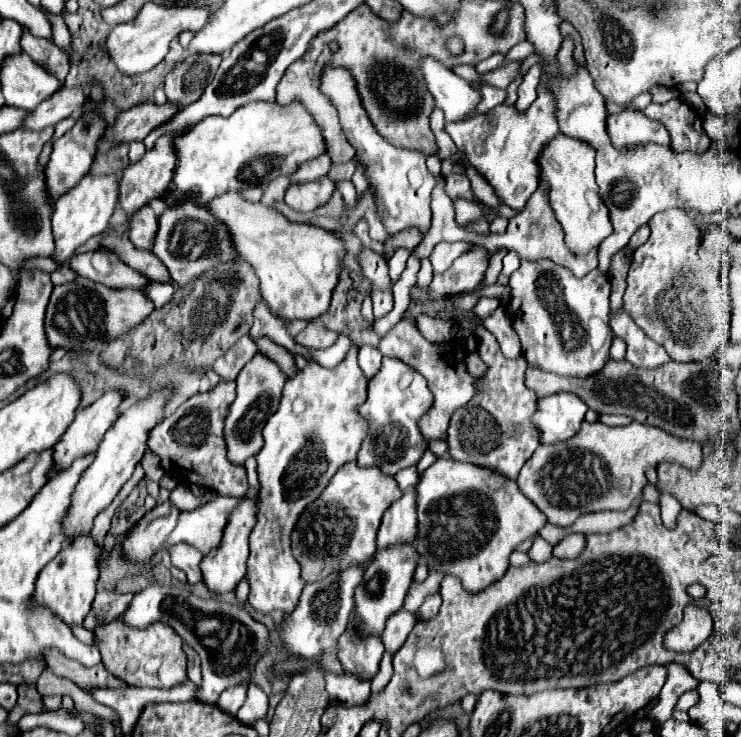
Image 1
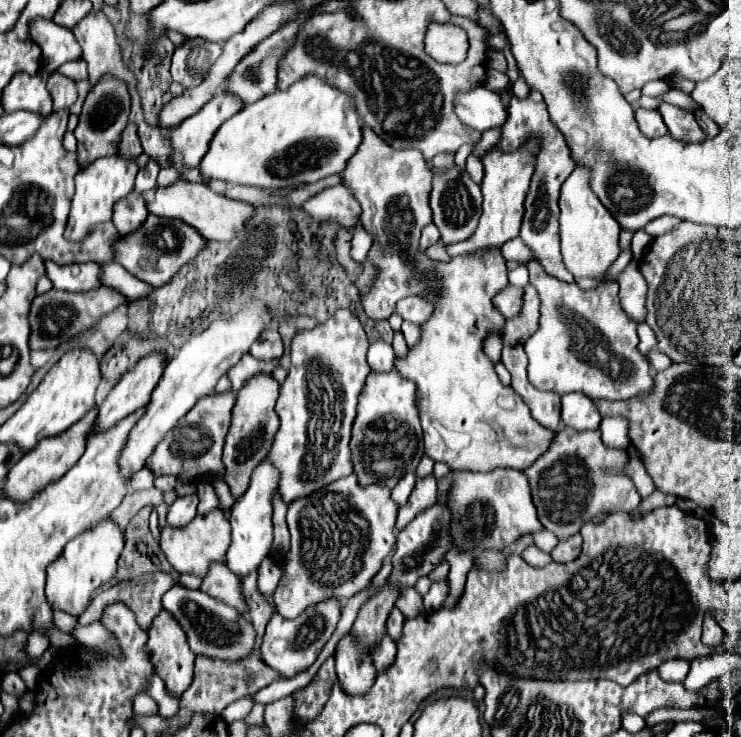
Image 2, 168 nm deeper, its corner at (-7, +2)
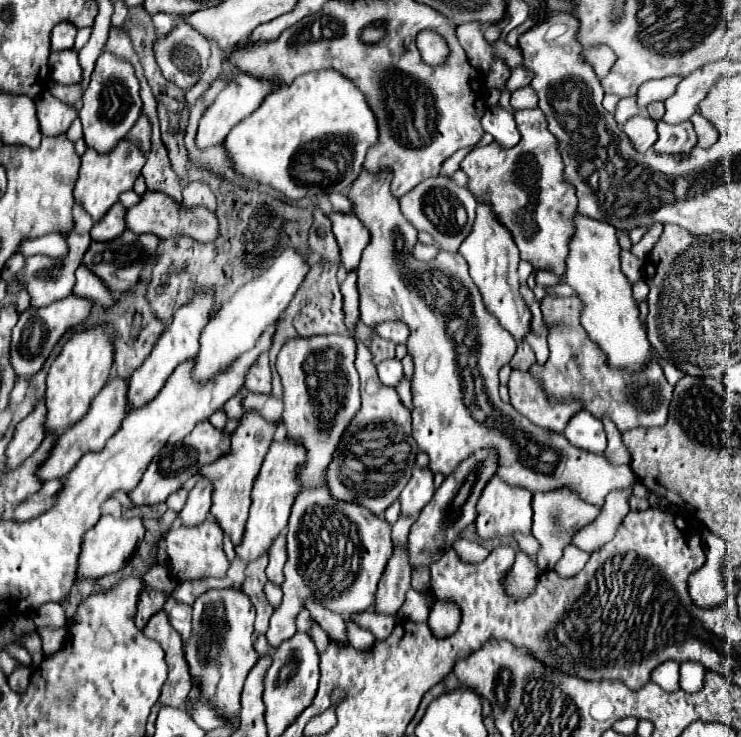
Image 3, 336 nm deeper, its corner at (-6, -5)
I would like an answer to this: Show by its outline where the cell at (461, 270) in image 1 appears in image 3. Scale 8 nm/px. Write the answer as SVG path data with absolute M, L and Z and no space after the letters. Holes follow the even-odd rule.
M394 320L394 322L382 322L378 324L378 328L374 328L382 338L386 340L392 340L394 344L404 344L410 336L410 330L404 322L400 320Z

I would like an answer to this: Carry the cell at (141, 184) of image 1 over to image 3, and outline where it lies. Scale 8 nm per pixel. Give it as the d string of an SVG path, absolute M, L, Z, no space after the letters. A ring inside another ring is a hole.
M240 72L232 82L226 84L226 88L216 96L214 104L202 114L200 126L196 132L196 146L198 148L212 148L224 142L228 132L246 116L250 116L264 100L264 96L272 92L272 84L262 84L262 80L254 80L254 76Z

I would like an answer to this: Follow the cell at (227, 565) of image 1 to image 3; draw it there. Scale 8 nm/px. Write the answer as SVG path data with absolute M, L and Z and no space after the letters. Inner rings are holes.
M284 440L284 442L272 442L264 464L254 480L254 488L252 488L252 506L250 506L250 518L246 522L246 530L242 536L242 542L238 546L234 546L234 552L240 560L244 562L252 562L258 556L262 556L272 540L286 528L288 524L288 516L290 516L290 506L294 504L296 494L300 492L300 480L296 478L296 468L304 462L304 448L298 442L292 440Z

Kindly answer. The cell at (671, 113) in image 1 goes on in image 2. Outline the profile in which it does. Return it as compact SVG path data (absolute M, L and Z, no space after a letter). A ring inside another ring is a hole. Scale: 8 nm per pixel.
M661 105L659 107L659 113L663 117L663 123L667 125L669 129L669 135L673 139L679 139L679 141L687 141L687 143L699 143L699 141L705 141L705 133L703 129L697 125L695 117L691 111L687 109L679 109L675 105Z

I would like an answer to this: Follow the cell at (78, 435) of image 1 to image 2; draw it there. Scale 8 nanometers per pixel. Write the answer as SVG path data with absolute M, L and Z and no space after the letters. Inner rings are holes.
M149 353L131 371L127 371L121 381L107 395L103 405L99 405L97 429L111 429L119 419L135 413L149 403L155 383L163 375L167 365L165 353Z

